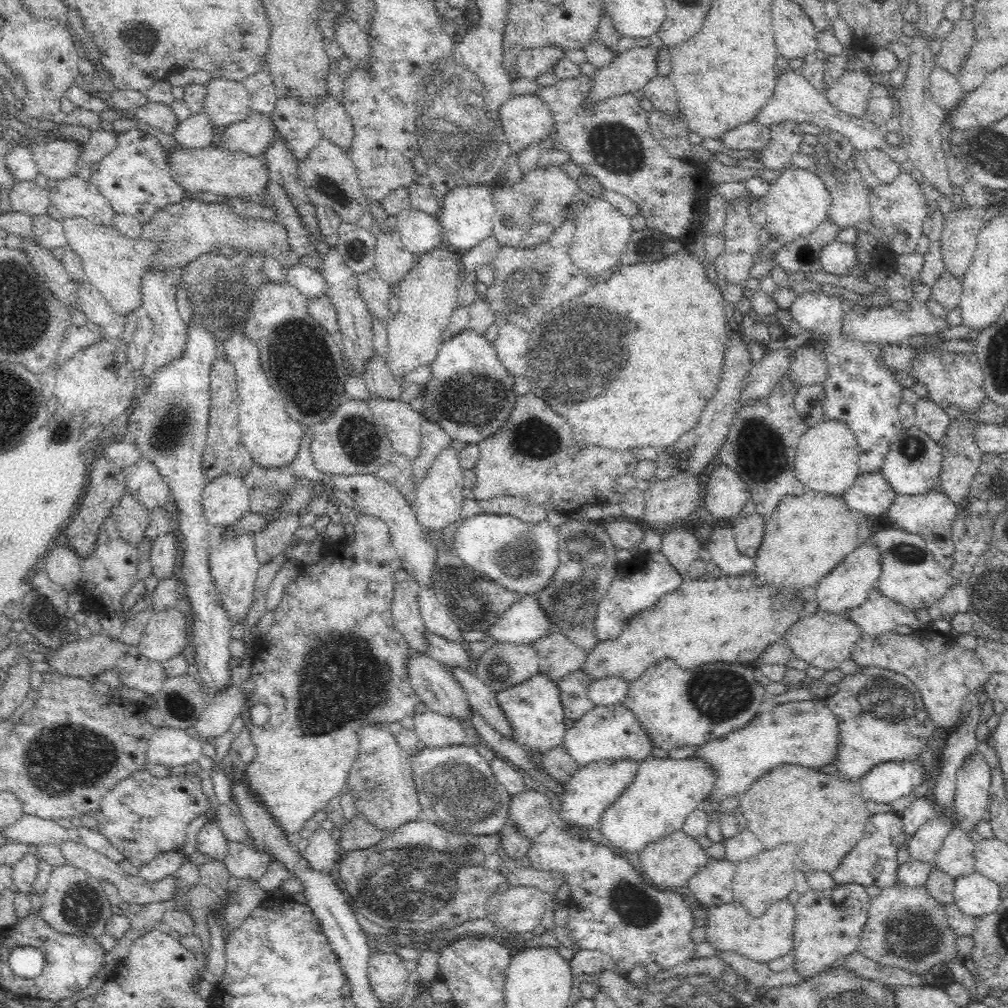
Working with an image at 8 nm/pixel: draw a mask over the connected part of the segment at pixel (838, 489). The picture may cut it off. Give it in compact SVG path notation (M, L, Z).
M820 421L802 435L795 454L795 476L808 492L825 496L844 494L861 475L858 469L856 437L848 425L840 421Z

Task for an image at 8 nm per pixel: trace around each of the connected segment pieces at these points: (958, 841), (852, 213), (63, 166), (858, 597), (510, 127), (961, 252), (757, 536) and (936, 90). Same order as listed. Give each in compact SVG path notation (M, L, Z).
M956 827L948 832L934 856L936 868L955 879L975 871L975 843L972 843L968 835L969 833Z
M858 170L829 171L828 174L820 174L820 178L831 196L827 218L838 229L854 228L860 221L870 219L870 190L864 185Z
M54 136L51 141L41 142L39 144L32 142L28 147L31 150L34 162L36 162L39 174L44 174L49 182L61 181L76 175L76 166L82 152L82 145L78 141L66 140Z
M869 539L866 544L849 552L834 570L819 580L815 587L817 612L844 615L850 609L860 607L868 599L869 592L876 587L880 572L880 551Z
M537 93L513 94L499 113L511 152L518 153L529 144L540 143L552 132L552 111Z
M970 204L969 209L954 209L948 213L938 240L946 274L958 278L966 274L976 252L980 229L1000 212L997 206Z
M753 513L746 517L739 517L734 524L730 525L741 553L754 558L763 542L765 519L762 515Z
M936 64L932 67L929 79L928 88L930 94L936 104L946 112L958 106L962 98L967 95L967 93L962 91L955 74Z

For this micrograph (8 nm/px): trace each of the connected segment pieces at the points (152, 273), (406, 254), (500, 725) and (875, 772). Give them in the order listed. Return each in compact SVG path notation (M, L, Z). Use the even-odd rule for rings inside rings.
M149 269L144 273L140 280L140 307L142 315L148 315L152 319L154 335L146 347L144 364L142 365L141 374L147 384L150 383L150 374L164 366L166 362L178 358L184 354L184 346L187 340L186 324L180 317L176 306L176 277L164 271Z
M396 226L391 230L379 231L375 237L377 242L376 271L389 285L398 285L414 268L417 256L404 246Z
M449 668L454 675L454 679L466 691L466 698L469 705L476 713L484 717L484 720L494 727L500 734L506 737L512 736L512 725L508 725L508 720L504 716L504 711L498 705L496 693L486 686L474 673L473 669Z
M918 761L882 762L868 770L858 783L862 784L860 790L864 800L878 804L891 804L902 796L913 795L913 789L917 788L926 774Z

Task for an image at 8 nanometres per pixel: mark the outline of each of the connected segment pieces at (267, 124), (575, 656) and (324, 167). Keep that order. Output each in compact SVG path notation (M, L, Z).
M251 111L245 120L218 130L220 142L217 146L230 152L242 152L260 157L268 142L277 138L272 116Z
M550 632L532 640L530 645L540 658L538 673L544 673L552 681L578 671L586 660L586 651L560 633Z
M323 137L302 160L298 161L299 173L309 196L317 207L328 206L339 214L341 222L352 223L358 226L372 226L371 205L366 201L360 186L353 162L350 160L348 150L336 146L332 141Z

